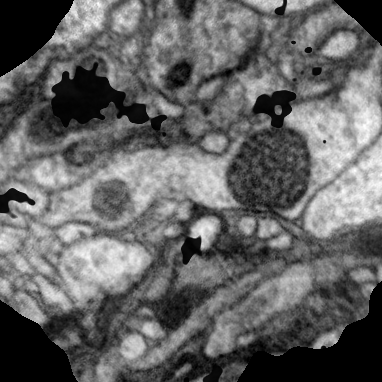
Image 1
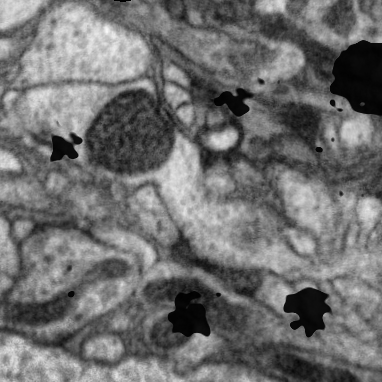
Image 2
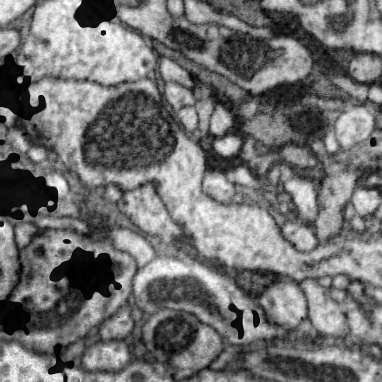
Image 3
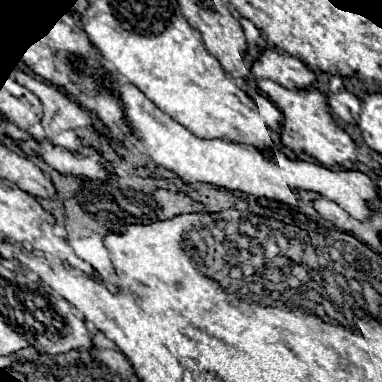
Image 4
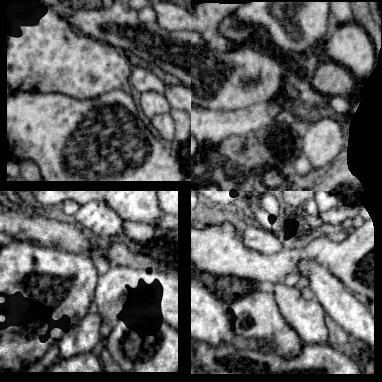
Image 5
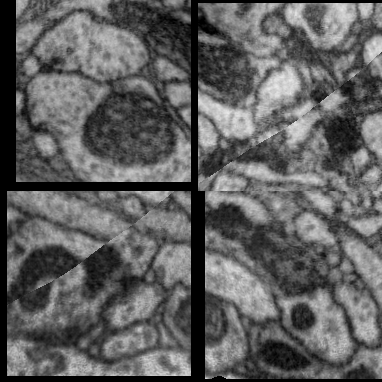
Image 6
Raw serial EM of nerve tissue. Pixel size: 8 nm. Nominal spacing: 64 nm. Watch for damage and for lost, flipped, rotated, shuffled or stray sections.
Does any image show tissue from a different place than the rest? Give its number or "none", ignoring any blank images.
4

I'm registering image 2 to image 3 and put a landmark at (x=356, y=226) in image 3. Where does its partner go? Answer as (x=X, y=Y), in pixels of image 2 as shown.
(x=357, y=232)

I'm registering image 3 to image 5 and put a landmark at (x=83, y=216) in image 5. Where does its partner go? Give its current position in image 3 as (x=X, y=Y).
(x=123, y=204)

